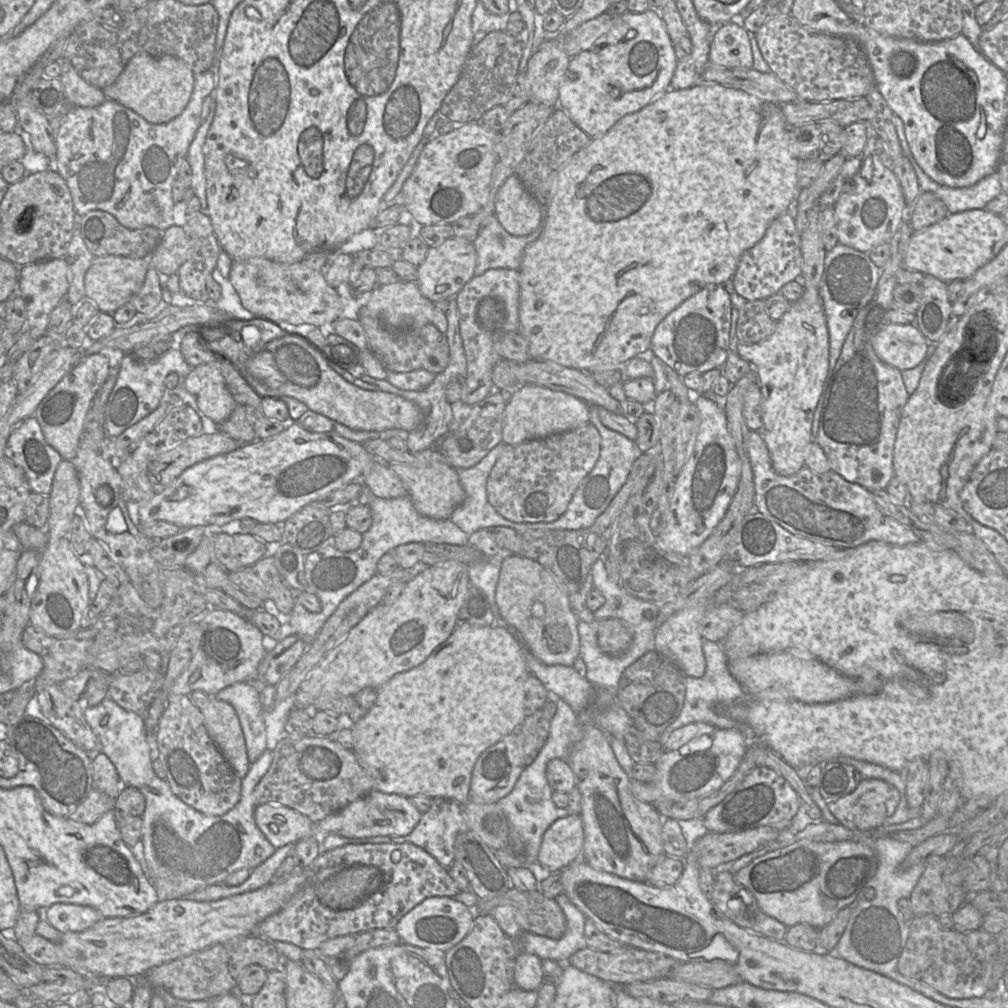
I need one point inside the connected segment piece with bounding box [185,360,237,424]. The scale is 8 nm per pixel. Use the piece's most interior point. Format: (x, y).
(205, 382)

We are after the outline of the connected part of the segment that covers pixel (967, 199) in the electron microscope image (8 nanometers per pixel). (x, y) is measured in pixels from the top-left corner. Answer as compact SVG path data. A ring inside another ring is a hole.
M894 114L890 117L890 120L896 129L903 153L916 173L920 191L932 192L939 197L944 202L948 214L972 209L983 209L989 201L1002 193L1002 188L996 173L982 178L974 185L962 188L948 187L935 182L924 173L913 157L901 118Z

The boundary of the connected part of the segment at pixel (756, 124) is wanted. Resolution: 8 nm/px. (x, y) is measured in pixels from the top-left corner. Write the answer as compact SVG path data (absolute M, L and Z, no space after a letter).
M697 82L693 86L684 89L668 89L662 95L656 97L652 102L637 112L627 114L618 120L605 134L593 137L592 141L579 152L577 152L558 172L551 189L551 201L545 208L545 217L542 232L539 237L528 244L525 248L520 273L520 307L519 307L519 333L527 340L531 360L550 361L565 367L592 373L594 371L606 371L620 368L625 362L635 358L638 354L651 349L651 340L657 325L675 308L687 298L691 297L708 284L722 285L730 280L737 268L742 253L754 246L765 234L767 227L773 219L791 209L796 201L800 188L797 180L797 160L789 151L789 126L779 106L781 103L761 99L743 90L726 87L717 82Z

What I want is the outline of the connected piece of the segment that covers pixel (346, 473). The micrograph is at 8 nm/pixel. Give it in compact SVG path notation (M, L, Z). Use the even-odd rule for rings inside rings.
M290 423L275 436L257 439L234 451L188 467L153 498L138 502L138 515L140 521L145 524L164 520L181 528L211 524L221 526L243 518L268 524L284 522L303 507L321 500L331 492L353 482L362 482L374 460L361 443L341 436L327 438L327 435L320 432L311 432L297 423Z

